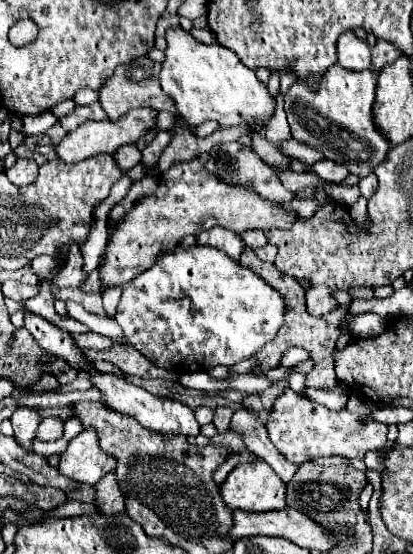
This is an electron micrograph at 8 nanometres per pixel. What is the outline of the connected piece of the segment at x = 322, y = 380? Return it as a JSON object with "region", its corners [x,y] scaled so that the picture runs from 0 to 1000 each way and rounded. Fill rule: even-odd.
{"region":[[[593,448],[588,462],[584,462],[584,477],[593,484],[603,484],[608,491],[617,491],[632,505],[642,505],[651,516],[661,516],[685,538],[690,538],[690,574],[685,574],[685,588],[676,592],[671,606],[646,617],[613,646],[622,650],[622,664],[617,671],[646,671],[656,664],[671,664],[690,632],[705,628],[705,625],[724,625],[734,632],[743,632],[753,639],[753,650],[758,650],[758,668],[738,679],[738,700],[777,700],[777,704],[797,704],[816,693],[816,682],[811,682],[811,668],[806,668],[806,653],[801,653],[801,632],[811,628],[816,621],[816,610],[821,610],[821,592],[787,581],[782,574],[768,574],[768,570],[753,570],[738,556],[738,523],[734,516],[705,502],[705,498],[690,498],[685,491],[676,491],[661,477],[646,477],[646,473],[632,473],[617,455],[608,448]]]}

